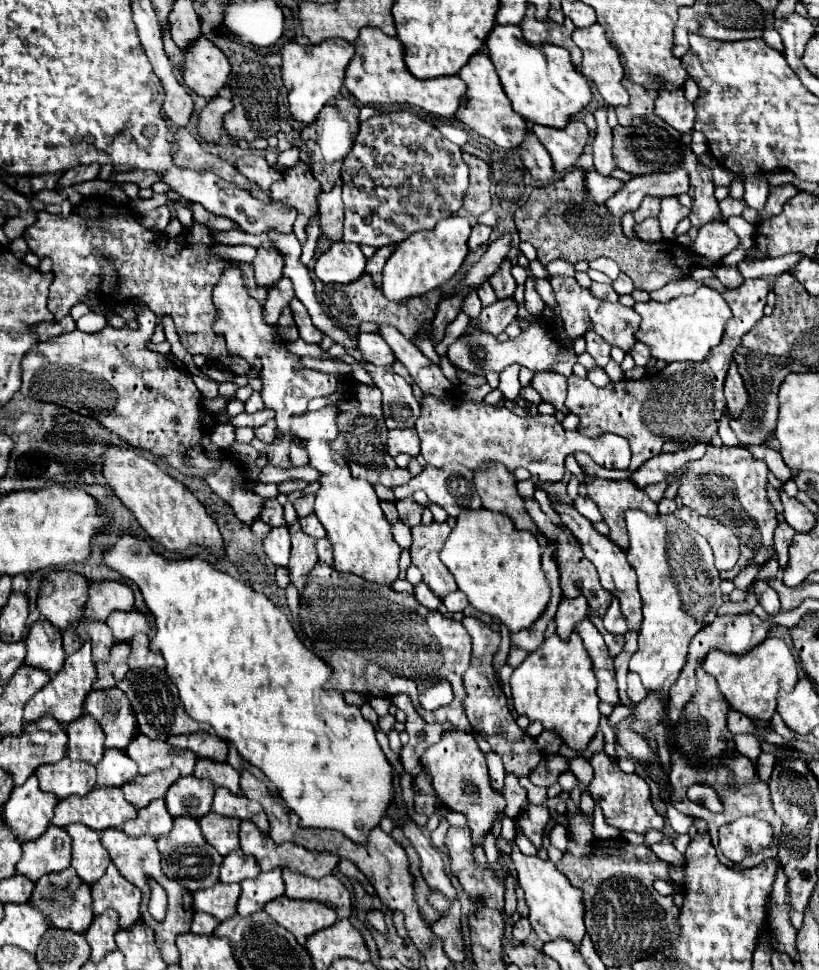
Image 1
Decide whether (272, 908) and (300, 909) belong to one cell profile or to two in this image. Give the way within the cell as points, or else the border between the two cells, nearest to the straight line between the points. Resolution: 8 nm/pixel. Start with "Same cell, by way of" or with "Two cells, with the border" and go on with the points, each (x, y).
Same cell, by way of (286, 909)

